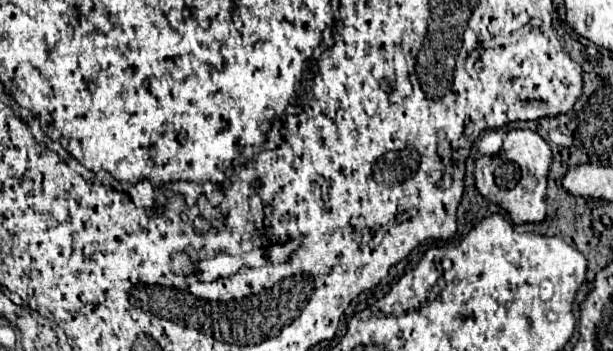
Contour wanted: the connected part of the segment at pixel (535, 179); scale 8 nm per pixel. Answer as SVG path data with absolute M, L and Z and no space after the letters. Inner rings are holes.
M510 130L496 158L482 156L476 160L476 190L490 202L502 206L514 224L542 222L546 216L546 176L552 164L552 150L532 130Z

